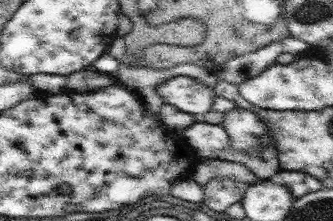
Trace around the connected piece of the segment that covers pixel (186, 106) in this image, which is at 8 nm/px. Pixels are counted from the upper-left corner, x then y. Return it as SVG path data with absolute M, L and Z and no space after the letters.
M174 76L158 86L162 103L167 102L183 112L197 118L212 110L214 89L190 76Z

